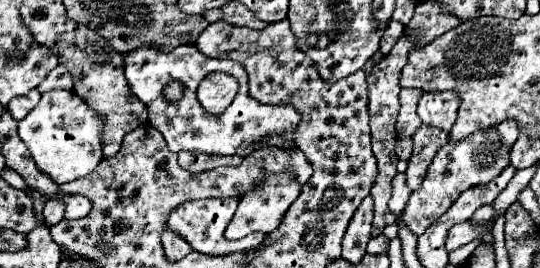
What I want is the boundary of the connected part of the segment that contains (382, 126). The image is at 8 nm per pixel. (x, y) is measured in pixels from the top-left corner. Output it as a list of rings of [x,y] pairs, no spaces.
[[[404,32],[396,46],[390,50],[388,56],[384,56],[376,66],[374,70],[368,74],[368,96],[370,96],[370,102],[368,102],[368,110],[370,110],[370,128],[372,128],[372,150],[374,150],[374,156],[378,160],[378,176],[372,184],[372,198],[374,198],[374,222],[372,222],[372,236],[378,236],[382,234],[382,230],[388,226],[388,224],[394,224],[396,222],[396,216],[390,212],[388,208],[388,198],[390,198],[390,180],[396,176],[396,164],[398,164],[398,158],[396,158],[396,140],[398,140],[398,132],[396,132],[396,118],[398,118],[398,110],[400,110],[400,102],[398,102],[398,92],[400,92],[400,72],[402,68],[406,66],[408,62],[408,54],[416,48],[414,40],[408,40],[408,34]]]

